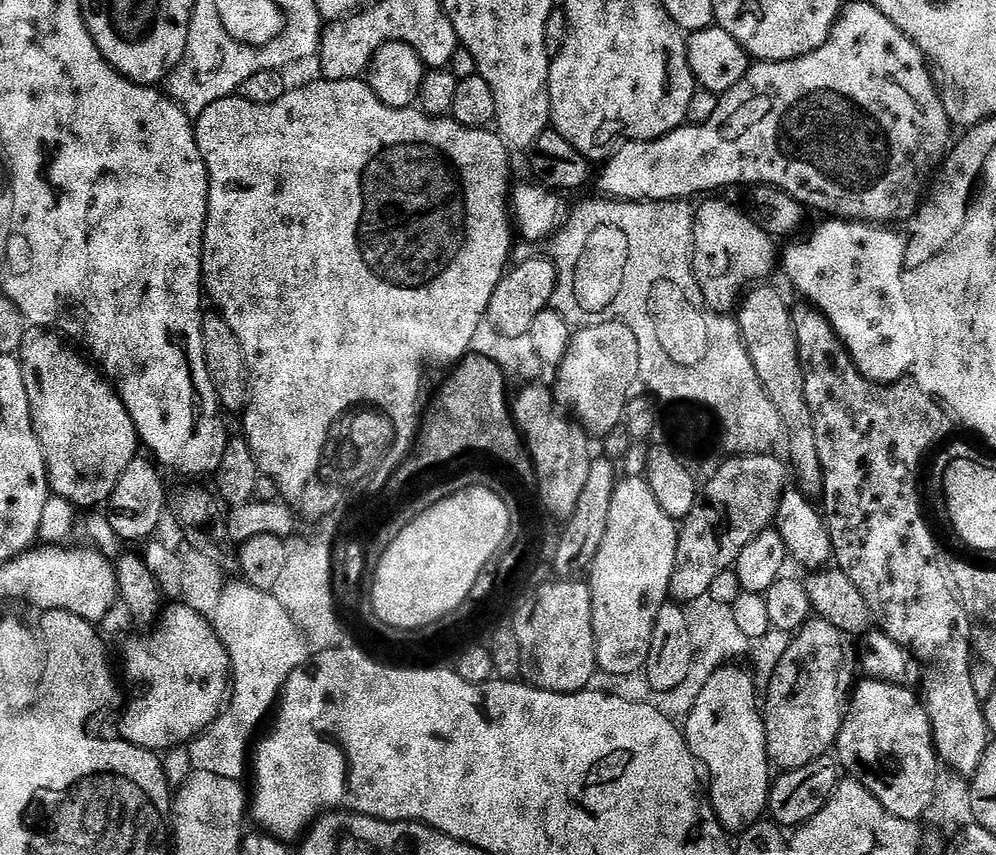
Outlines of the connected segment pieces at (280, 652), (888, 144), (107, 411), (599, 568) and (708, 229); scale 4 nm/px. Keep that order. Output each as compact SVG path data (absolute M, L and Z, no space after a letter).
M244 580L237 581L225 583L210 615L215 636L228 656L229 700L218 719L189 745L190 766L195 771L219 774L231 780L245 777L254 730L268 710L273 709L290 673L304 664L310 655L309 643L296 625L289 607L279 602L271 591L256 589Z
M864 2L864 4L845 3L840 17L832 27L830 38L826 38L826 42L822 42L822 46L818 46L818 50L793 60L783 60L782 62L770 60L753 63L742 78L742 82L738 82L738 86L734 86L720 96L718 110L714 110L710 122L681 126L674 129L670 134L659 136L656 140L630 140L627 144L620 145L607 160L603 161L601 168L604 169L601 170L600 177L598 177L598 172L594 185L596 184L597 190L600 191L597 193L601 197L613 200L687 201L692 198L688 196L696 196L699 192L715 193L712 192L715 188L723 190L737 186L765 184L790 194L796 201L803 204L805 209L817 208L820 212L828 212L824 214L832 218L862 220L865 224L882 224L885 226L895 225L897 223L895 220L911 221L922 203L922 197L925 195L926 185L929 183L930 177L937 171L938 165L945 159L950 148L950 140L948 144L950 121L944 109L941 93L939 91L936 93L936 88L932 85L933 73L930 68L930 73L928 73L927 67L929 68L926 57L923 52L918 50L918 46L914 46L914 42L910 42L910 38L906 38L906 34L902 34L902 30L898 30L898 26L894 26L894 22L890 22L890 18L886 18L886 14L879 12L871 2Z
M32 326L23 335L18 359L30 400L31 424L47 466L49 489L74 507L90 510L107 503L126 466L137 459L140 443L133 419L115 388L85 357L80 358L74 351L57 333Z
M643 475L628 476L617 483L614 498L610 501L610 518L606 518L606 538L594 558L586 583L592 591L592 629L596 643L596 666L606 674L643 673L644 664L650 654L650 638L654 634L654 622L658 610L669 603L672 590L672 575L676 551L680 541L677 521L671 520L654 498Z
M722 198L705 200L708 201L694 212L696 221L692 243L692 269L702 290L702 298L709 308L728 314L737 307L745 291L744 284L767 281L764 279L771 274L772 267L775 264L777 267L778 248L776 252L772 245L773 237L763 232L747 211L741 210L737 205L728 204Z

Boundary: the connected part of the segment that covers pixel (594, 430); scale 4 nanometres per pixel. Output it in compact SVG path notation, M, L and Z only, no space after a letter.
M616 320L573 331L570 346L555 372L557 405L567 409L593 437L610 436L623 425L624 408L632 394L630 388L639 381L638 344L634 334Z

